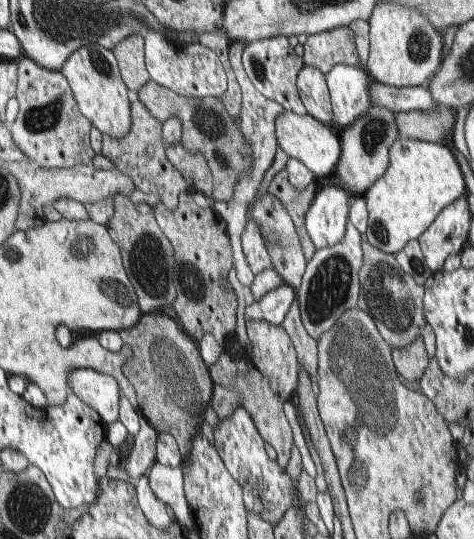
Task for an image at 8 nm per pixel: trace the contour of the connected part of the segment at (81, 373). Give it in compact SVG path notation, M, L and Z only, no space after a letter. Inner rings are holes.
M74 368L66 377L69 390L90 406L106 422L119 420L119 404L123 393L116 379L93 368Z

